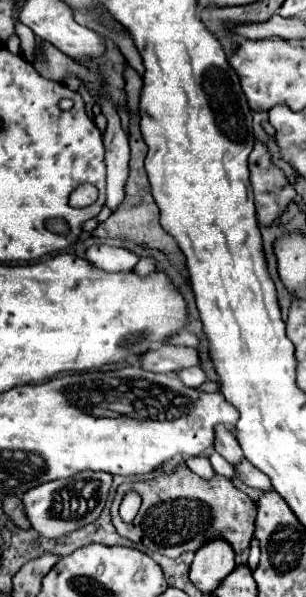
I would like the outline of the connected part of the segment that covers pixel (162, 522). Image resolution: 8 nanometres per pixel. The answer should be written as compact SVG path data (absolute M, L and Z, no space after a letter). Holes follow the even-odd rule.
M178 465L170 477L122 483L116 491L110 513L114 527L122 537L142 543L154 553L176 559L184 551L198 551L206 541L216 537L226 539L234 551L246 549L254 535L256 505L246 493L238 491L230 479L216 475L210 481L204 481L186 465ZM128 489L142 497L142 507L132 523L124 523L118 515L118 495L128 493Z

